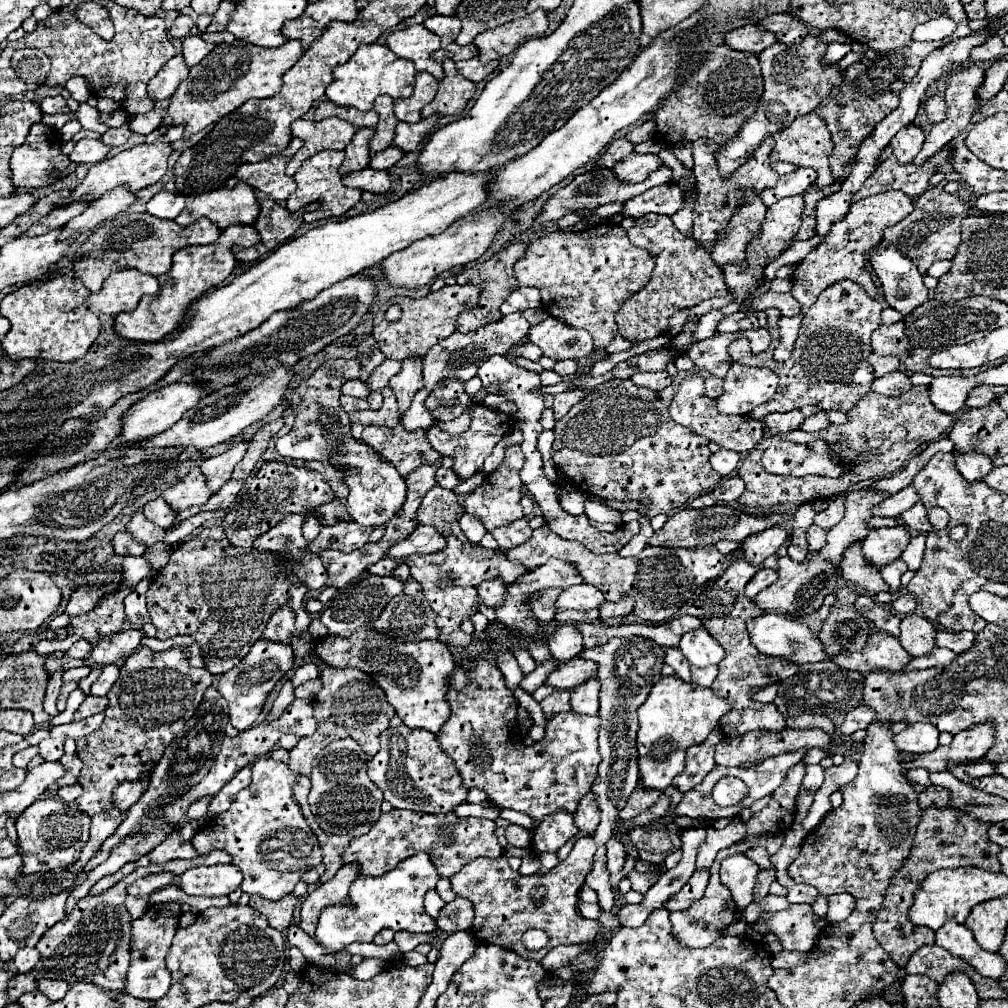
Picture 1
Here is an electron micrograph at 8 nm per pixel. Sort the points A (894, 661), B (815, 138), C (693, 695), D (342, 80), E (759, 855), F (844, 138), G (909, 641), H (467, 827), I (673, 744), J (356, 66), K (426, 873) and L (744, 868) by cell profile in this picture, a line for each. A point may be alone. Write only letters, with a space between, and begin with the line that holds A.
A
B
C I
D J
E
F
G
H
K
L

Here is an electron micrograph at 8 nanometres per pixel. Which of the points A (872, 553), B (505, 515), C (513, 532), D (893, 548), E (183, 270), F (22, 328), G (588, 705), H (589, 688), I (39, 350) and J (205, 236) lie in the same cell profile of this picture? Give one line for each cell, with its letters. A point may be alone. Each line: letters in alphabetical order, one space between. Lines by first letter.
A D
B
C
E
F I
G H
J

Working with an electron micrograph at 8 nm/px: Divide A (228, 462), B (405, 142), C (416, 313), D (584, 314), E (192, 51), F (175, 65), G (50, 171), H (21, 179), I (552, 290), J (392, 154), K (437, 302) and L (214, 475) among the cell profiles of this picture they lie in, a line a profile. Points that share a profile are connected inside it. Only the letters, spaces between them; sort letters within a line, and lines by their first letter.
A L
B
C K
D I
E
F
G H
J

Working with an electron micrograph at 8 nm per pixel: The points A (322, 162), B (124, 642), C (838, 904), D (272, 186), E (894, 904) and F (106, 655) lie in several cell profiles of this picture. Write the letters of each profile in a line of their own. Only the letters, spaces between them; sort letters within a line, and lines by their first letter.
A
B F
C
D
E

